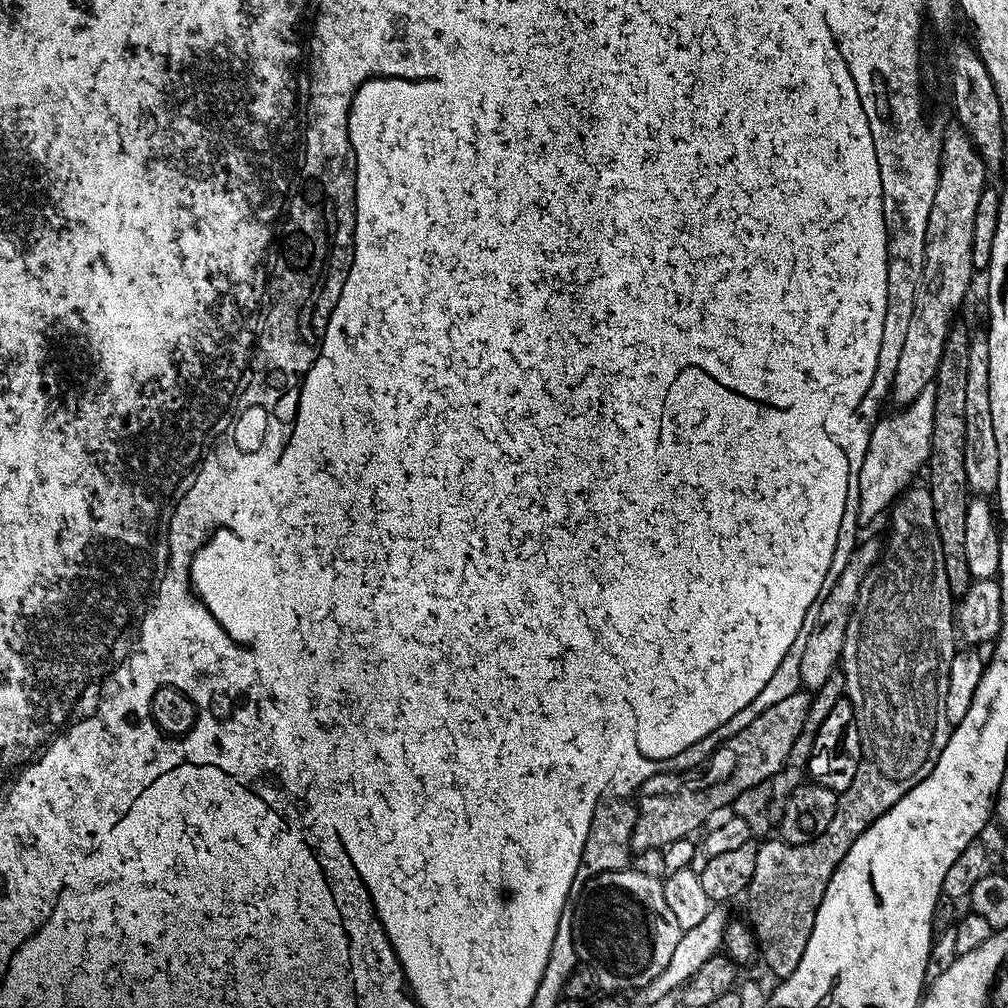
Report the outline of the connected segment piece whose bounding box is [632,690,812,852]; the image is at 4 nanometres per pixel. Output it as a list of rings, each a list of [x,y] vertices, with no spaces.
[[[798,690],[782,698],[782,702],[763,708],[754,722],[724,741],[708,757],[703,770],[663,772],[646,778],[634,800],[636,825],[632,831],[632,848],[640,852],[647,848],[663,850],[669,844],[691,837],[696,834],[692,832],[699,833],[707,825],[710,810],[731,804],[742,790],[750,790],[750,786],[769,783],[773,774],[788,763],[790,750],[794,750],[794,742],[798,742],[798,734],[806,726],[811,705],[812,696]]]

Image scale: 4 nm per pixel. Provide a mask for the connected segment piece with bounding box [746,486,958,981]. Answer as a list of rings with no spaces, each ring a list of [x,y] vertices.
[[[912,486],[907,489],[897,499],[896,503],[890,509],[890,517],[892,521],[888,524],[888,544],[883,545],[882,559],[877,563],[876,567],[871,568],[868,576],[862,582],[860,593],[858,594],[858,602],[855,608],[852,609],[852,617],[850,618],[850,626],[846,626],[846,642],[844,643],[844,655],[842,657],[842,671],[844,674],[844,687],[847,695],[852,698],[860,696],[860,704],[856,708],[856,718],[862,729],[863,735],[866,737],[867,748],[862,757],[862,763],[858,774],[854,778],[854,782],[850,782],[850,786],[845,790],[848,794],[848,800],[844,800],[844,808],[836,808],[834,814],[834,822],[830,822],[830,826],[824,833],[820,835],[819,843],[815,848],[809,848],[806,852],[807,858],[810,860],[807,867],[814,870],[817,866],[822,869],[821,878],[814,878],[808,881],[804,888],[806,892],[802,898],[795,898],[792,895],[792,873],[794,867],[788,860],[788,849],[792,845],[784,843],[783,840],[773,839],[773,844],[761,843],[758,847],[758,862],[754,865],[754,878],[748,884],[746,893],[746,901],[748,900],[748,916],[752,933],[755,936],[756,946],[758,949],[759,959],[764,959],[764,964],[770,971],[776,975],[777,981],[785,980],[790,974],[794,974],[794,970],[798,970],[798,962],[802,962],[802,953],[806,951],[806,942],[810,942],[810,934],[814,930],[814,918],[818,914],[818,906],[824,897],[824,891],[828,885],[828,879],[832,876],[832,871],[836,869],[837,862],[832,855],[832,836],[836,836],[836,832],[840,832],[840,824],[852,824],[852,832],[856,832],[856,824],[860,824],[860,820],[869,820],[873,823],[886,810],[890,810],[894,805],[901,800],[914,786],[918,786],[918,782],[922,782],[930,774],[930,770],[934,770],[934,766],[938,762],[938,758],[942,754],[942,750],[948,741],[948,733],[950,725],[946,718],[946,690],[950,682],[950,662],[956,656],[958,651],[958,632],[954,627],[954,597],[950,586],[946,582],[946,562],[942,562],[942,542],[938,542],[938,526],[934,526],[934,502],[930,502],[930,490],[927,486]]]

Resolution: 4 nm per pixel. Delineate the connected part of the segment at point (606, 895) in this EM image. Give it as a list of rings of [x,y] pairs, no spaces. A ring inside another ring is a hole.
[[[602,872],[580,889],[574,900],[578,956],[598,978],[601,989],[620,994],[623,988],[645,988],[670,962],[681,928],[666,903],[664,885],[648,872]]]

